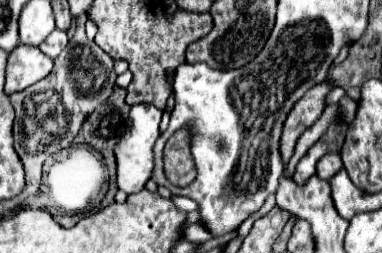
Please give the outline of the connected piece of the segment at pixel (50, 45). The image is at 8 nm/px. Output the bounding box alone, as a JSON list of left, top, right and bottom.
[40,30,68,58]

